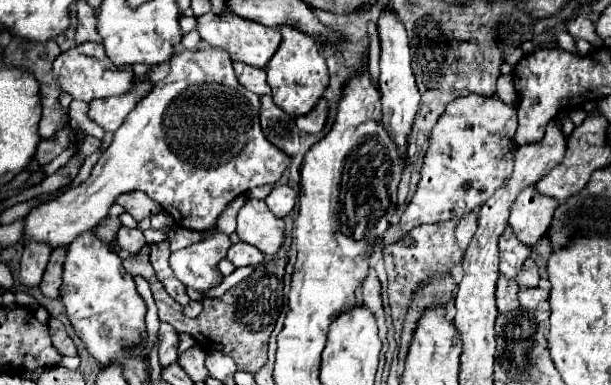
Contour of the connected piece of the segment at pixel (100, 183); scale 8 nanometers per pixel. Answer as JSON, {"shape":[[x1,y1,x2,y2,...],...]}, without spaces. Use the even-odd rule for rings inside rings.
{"shape":[[202,46,174,54,168,76,154,84,126,116,90,178,26,216,24,240,30,236,52,248,66,246,106,218,118,196,140,190,156,200,178,226,208,234,202,242,170,256,174,276,186,288,206,294,222,282,218,262,226,258,232,244,226,234,214,230,216,218,236,196,262,184,276,184,290,164,290,158,262,134,258,110,260,98,238,84,224,48]]}

